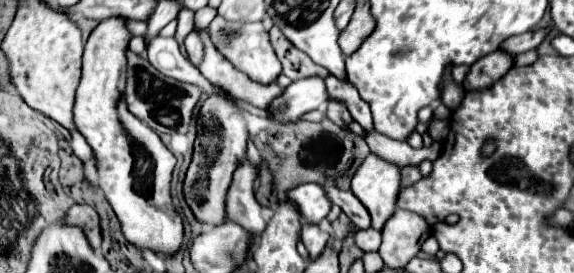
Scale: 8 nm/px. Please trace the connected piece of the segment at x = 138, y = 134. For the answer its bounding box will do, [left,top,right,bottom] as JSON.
[75,18,183,254]

